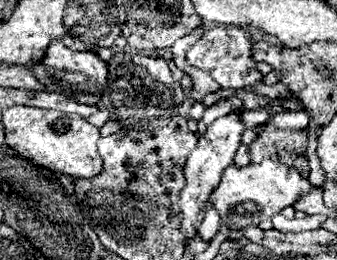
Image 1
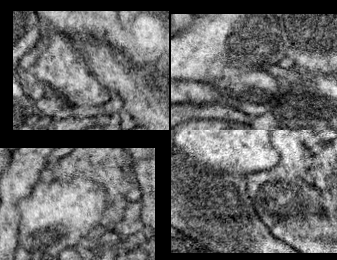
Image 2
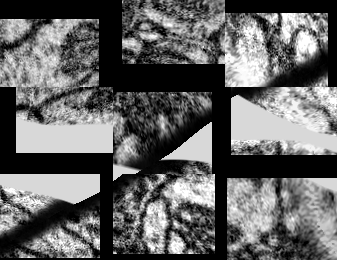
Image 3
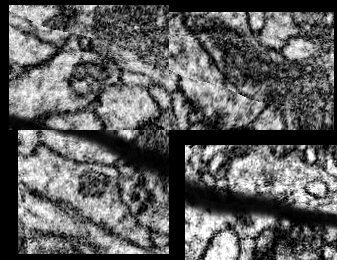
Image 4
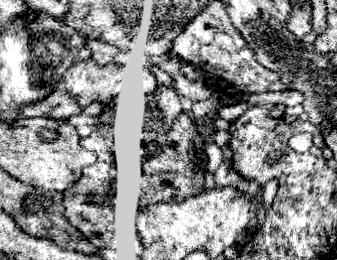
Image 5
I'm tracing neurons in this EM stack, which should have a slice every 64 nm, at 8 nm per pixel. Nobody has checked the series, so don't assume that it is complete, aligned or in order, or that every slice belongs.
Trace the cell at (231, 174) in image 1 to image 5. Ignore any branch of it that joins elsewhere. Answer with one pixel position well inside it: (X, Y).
(212, 222)

